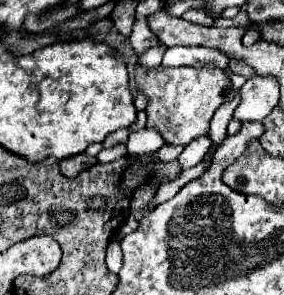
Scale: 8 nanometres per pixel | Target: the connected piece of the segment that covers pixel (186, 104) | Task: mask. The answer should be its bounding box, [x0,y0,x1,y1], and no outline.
[135,65,235,145]

